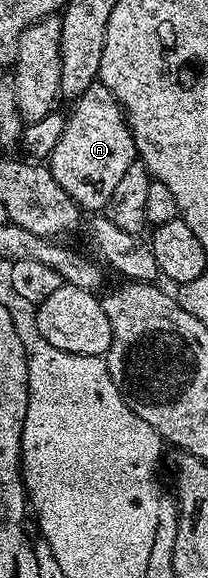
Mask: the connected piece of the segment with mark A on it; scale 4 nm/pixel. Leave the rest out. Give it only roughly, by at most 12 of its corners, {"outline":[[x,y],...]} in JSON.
{"outline":[[99,80],[72,103],[48,171],[81,211],[107,207],[137,161]]}

